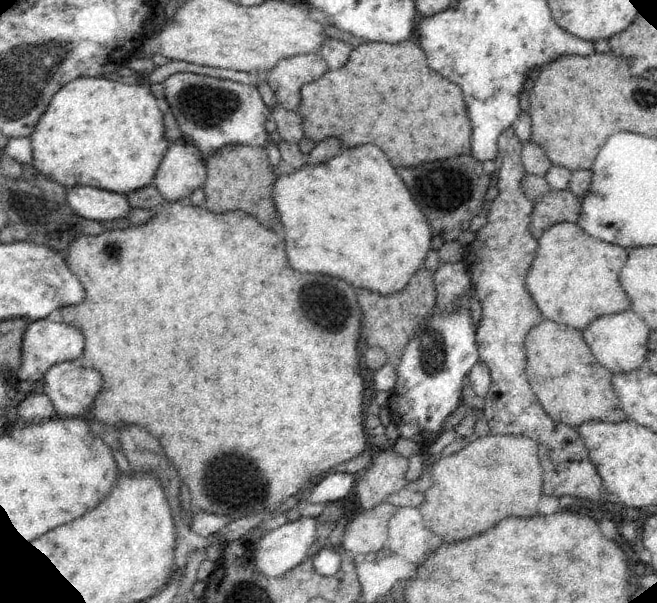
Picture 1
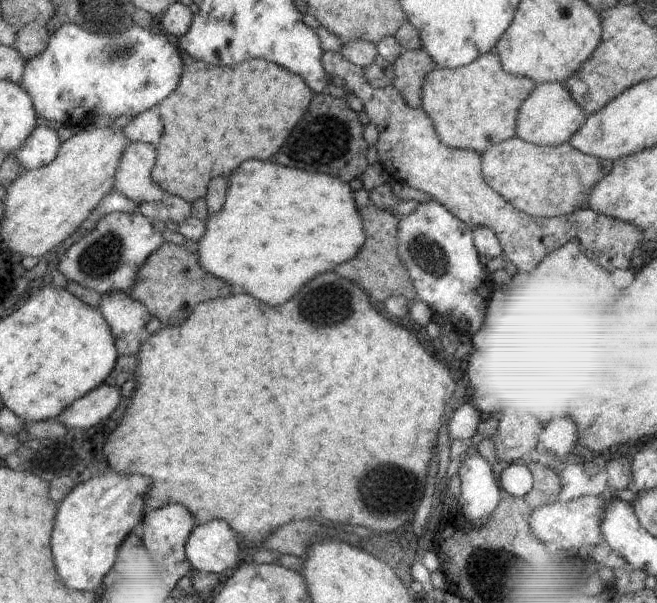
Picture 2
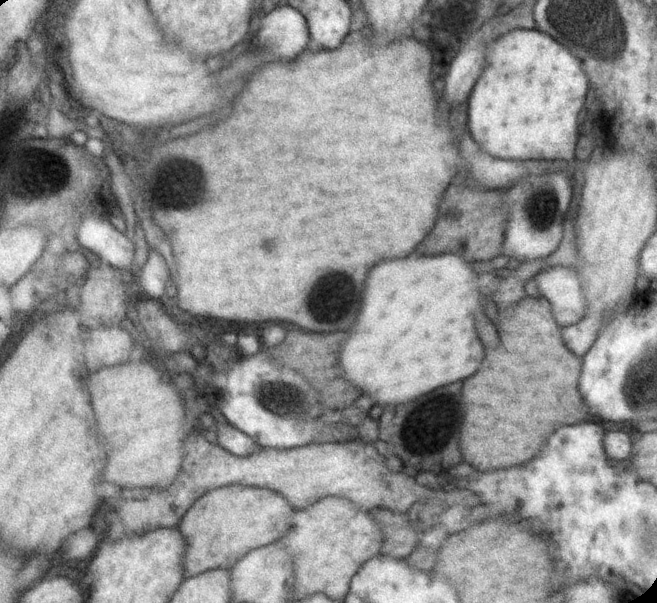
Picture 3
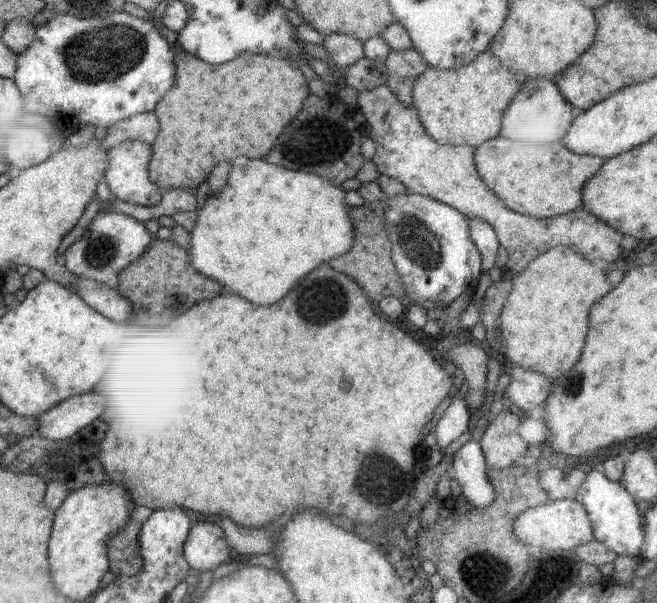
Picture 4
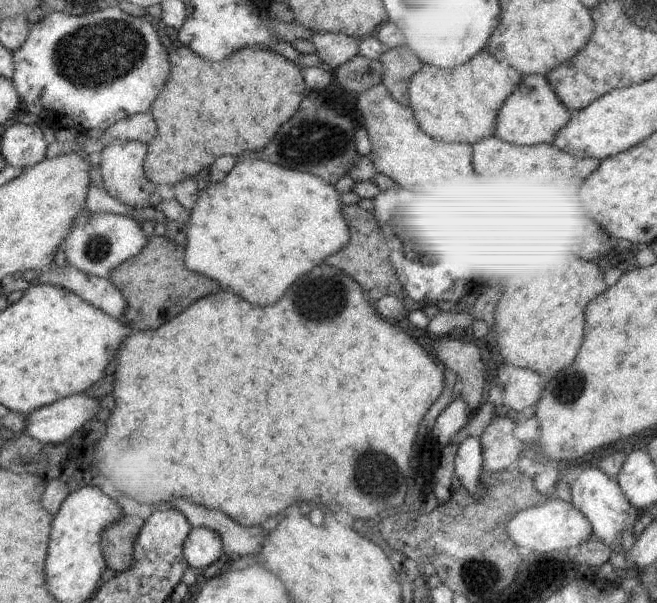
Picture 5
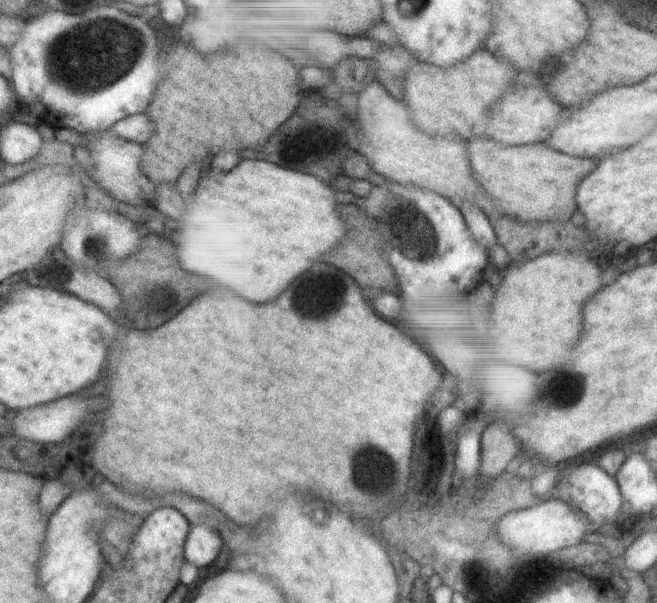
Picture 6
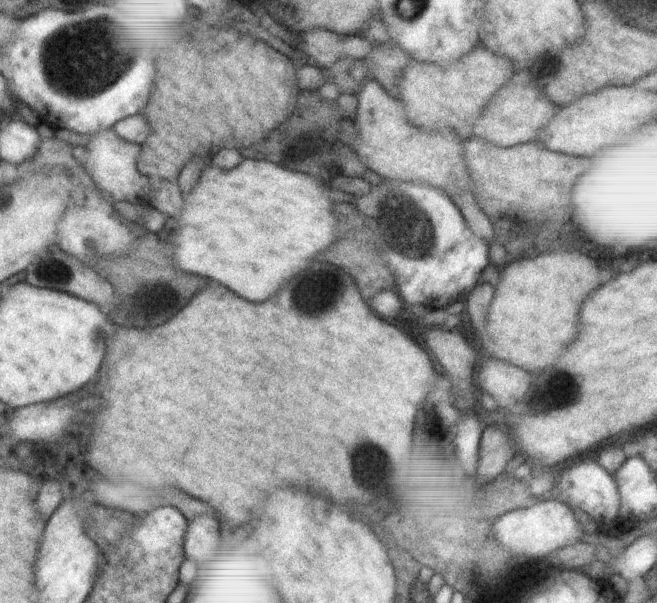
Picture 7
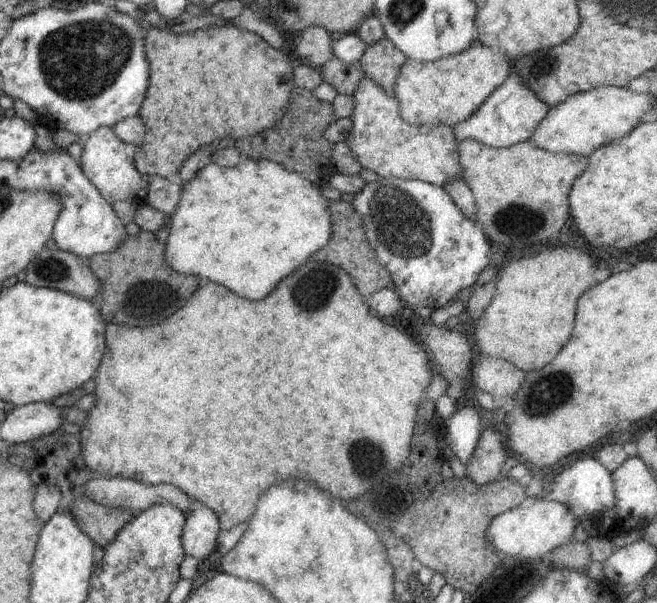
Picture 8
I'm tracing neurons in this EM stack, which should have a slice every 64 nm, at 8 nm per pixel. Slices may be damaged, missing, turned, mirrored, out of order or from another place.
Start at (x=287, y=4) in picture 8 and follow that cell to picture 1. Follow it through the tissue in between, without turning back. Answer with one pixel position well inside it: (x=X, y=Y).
(x=578, y=105)

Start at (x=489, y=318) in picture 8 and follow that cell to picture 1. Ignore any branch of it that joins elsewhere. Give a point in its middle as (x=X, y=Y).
(x=491, y=479)

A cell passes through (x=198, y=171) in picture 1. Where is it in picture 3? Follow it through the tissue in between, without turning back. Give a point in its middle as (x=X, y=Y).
(x=490, y=174)

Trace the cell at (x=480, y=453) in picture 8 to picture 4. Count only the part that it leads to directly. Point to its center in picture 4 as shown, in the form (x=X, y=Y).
(x=501, y=445)

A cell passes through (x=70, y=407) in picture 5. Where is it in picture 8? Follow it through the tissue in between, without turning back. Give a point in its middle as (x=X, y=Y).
(x=27, y=423)

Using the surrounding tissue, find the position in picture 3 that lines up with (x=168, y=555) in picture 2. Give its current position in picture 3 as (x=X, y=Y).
(x=312, y=2)

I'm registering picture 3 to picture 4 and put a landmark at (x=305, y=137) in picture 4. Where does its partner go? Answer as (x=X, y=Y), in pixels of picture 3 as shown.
(x=443, y=422)

